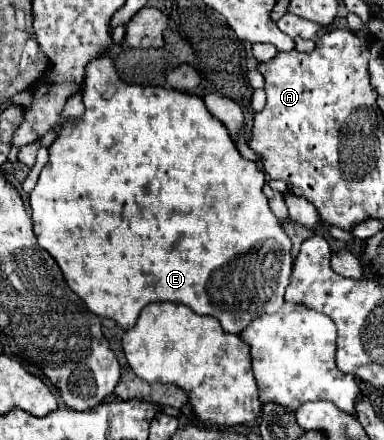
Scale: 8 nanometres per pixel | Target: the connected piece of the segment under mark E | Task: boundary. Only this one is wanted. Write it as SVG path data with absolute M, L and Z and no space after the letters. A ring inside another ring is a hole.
M105 55L88 63L84 81L86 111L80 119L64 125L56 141L48 147L48 163L42 167L38 183L30 193L32 223L38 245L56 259L68 287L88 305L88 309L98 317L114 319L122 329L132 329L142 307L146 307L148 303L172 301L188 305L198 315L210 315L218 319L226 333L240 333L240 329L248 327L248 321L254 321L256 317L266 313L276 313L276 309L280 309L280 305L284 303L284 291L290 285L292 245L282 229L282 223L270 211L266 195L262 193L264 171L238 153L224 125L208 113L204 101L198 95L166 87L128 85L116 75L113 62L109 55Z

